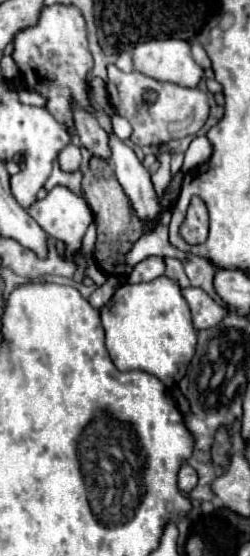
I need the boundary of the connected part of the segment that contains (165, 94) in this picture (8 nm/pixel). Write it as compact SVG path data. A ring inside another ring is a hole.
M107 65L107 93L115 111L129 119L133 127L131 141L135 145L161 145L171 139L195 135L207 121L209 103L201 89L187 89L173 83L161 83L143 73L123 73L115 65Z

